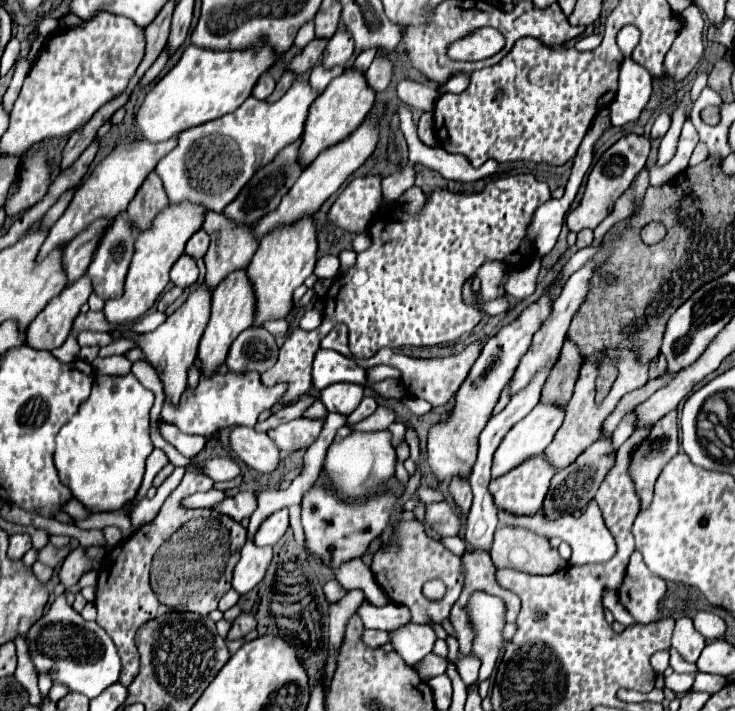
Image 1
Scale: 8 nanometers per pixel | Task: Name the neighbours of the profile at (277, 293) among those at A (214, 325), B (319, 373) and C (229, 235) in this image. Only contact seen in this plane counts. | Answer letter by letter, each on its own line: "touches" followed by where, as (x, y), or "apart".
A: touches (254, 294)
B: apart
C: touches (253, 255)

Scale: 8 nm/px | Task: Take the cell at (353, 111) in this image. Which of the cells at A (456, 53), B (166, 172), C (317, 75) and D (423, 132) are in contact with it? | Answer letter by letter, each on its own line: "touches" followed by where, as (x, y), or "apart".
A: apart
B: touches (306, 117)
C: touches (332, 80)
D: apart

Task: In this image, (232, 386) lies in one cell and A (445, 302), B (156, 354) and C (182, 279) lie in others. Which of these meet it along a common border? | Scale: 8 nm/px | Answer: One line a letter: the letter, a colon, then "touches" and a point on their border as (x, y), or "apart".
A: touches (275, 385)
B: touches (179, 401)
C: apart

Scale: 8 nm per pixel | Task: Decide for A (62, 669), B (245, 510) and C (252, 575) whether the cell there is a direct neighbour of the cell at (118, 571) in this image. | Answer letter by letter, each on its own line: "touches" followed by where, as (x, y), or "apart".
A: touches (114, 645)
B: touches (226, 514)
C: touches (239, 552)

